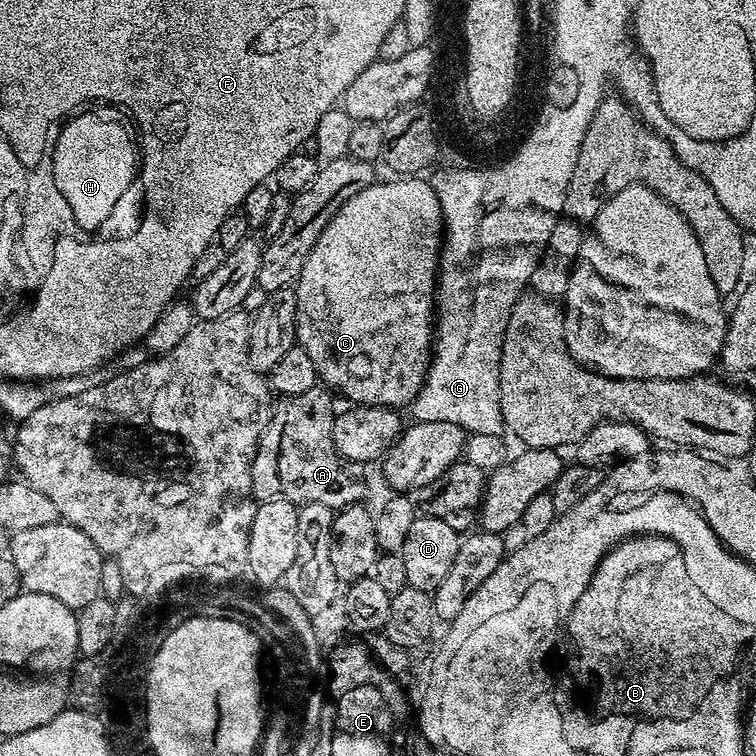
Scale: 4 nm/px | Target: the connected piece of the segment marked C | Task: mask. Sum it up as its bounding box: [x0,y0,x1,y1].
[294,178,445,410]

